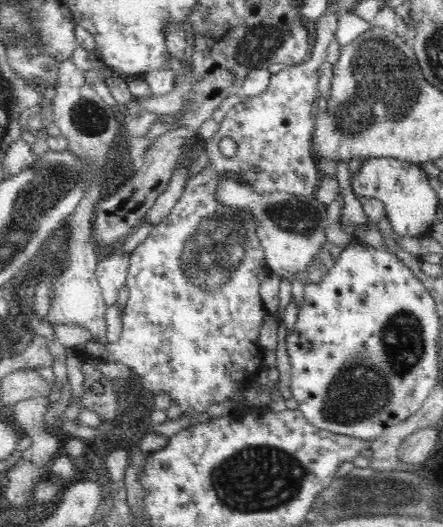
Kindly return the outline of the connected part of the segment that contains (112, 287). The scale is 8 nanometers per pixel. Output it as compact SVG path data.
M118 251L97 262L95 274L107 306L116 306L118 303L118 289L126 283L130 256L130 253Z

